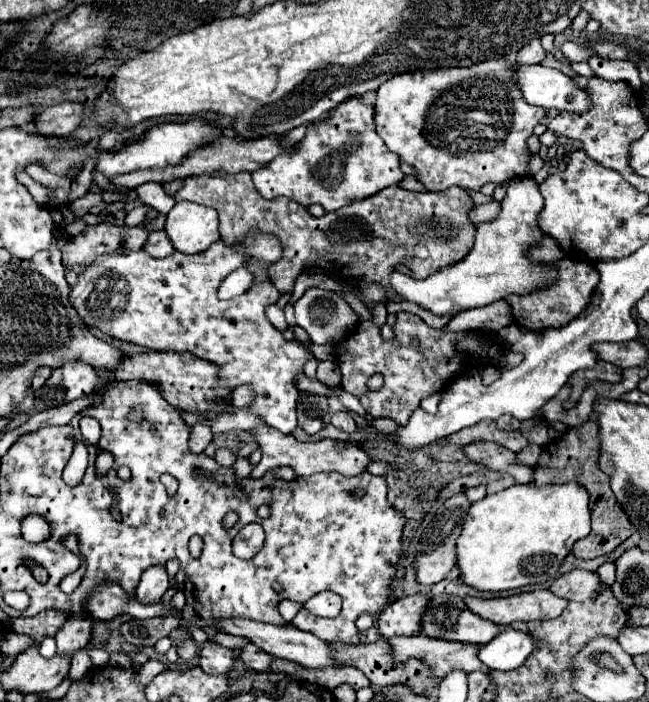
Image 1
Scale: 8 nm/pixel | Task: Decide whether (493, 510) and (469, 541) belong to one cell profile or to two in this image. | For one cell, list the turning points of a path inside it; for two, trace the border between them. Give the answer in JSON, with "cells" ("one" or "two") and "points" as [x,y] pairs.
{"cells":"one","points":[[486,528]]}

